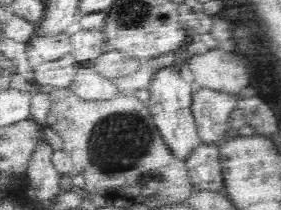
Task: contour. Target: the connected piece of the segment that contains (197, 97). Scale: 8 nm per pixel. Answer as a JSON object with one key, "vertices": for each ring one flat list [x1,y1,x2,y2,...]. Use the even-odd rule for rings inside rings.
{"vertices":[[200,88,192,95,192,117,203,142,221,143,231,127,231,113,237,113,239,96,228,92]]}

